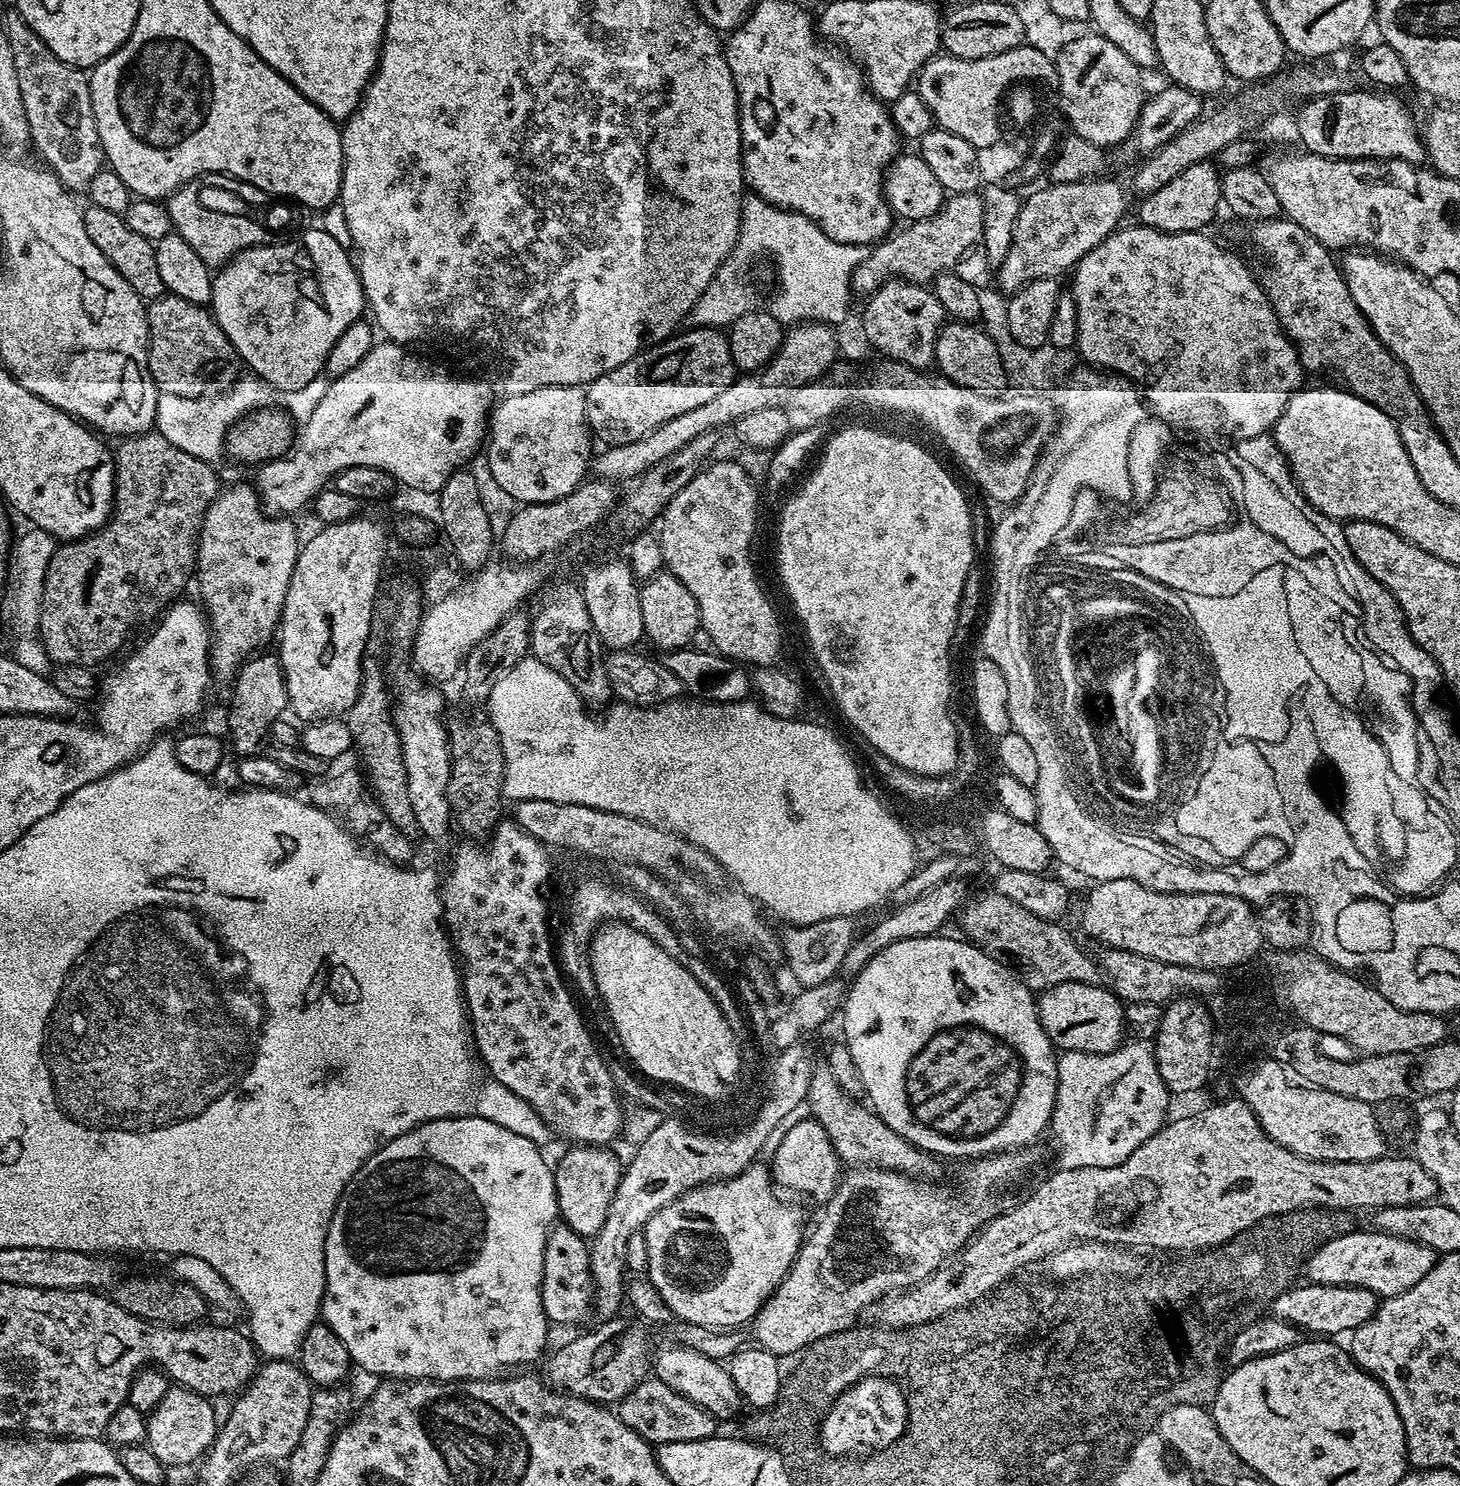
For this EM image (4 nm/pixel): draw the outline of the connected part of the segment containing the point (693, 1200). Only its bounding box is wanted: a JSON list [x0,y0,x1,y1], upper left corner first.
[643,1162,806,1329]

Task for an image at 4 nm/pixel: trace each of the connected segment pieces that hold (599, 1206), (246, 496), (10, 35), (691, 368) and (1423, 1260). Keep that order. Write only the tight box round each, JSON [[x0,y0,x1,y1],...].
[[554,1146,622,1238],[194,483,301,682],[2,10,105,194],[584,327,738,445],[1307,1230,1438,1298]]

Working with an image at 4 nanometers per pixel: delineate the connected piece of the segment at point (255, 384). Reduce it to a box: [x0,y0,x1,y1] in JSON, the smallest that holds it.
[154,374,272,456]

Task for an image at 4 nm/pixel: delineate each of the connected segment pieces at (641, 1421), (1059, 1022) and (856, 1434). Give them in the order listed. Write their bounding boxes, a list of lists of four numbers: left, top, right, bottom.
[[618,1378,718,1446],[1036,982,1128,1058],[818,1374,908,1458]]

